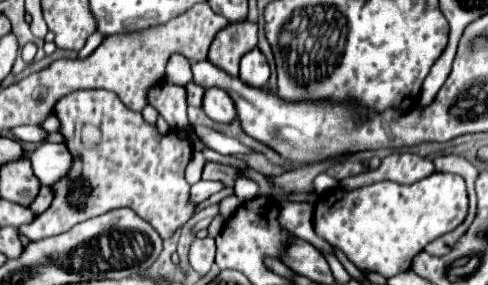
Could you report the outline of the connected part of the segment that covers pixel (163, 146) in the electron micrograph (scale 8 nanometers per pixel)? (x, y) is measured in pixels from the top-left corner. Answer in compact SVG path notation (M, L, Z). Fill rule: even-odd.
M106 90L72 92L56 104L54 114L60 118L60 132L66 136L76 162L68 174L68 182L52 186L56 190L52 206L36 216L36 222L18 228L22 236L36 242L122 206L132 208L150 222L164 240L192 218L198 204L190 200L190 184L184 178L184 168L192 158L188 140L180 140L172 132L160 136L156 126L150 126L140 112L128 110L116 94ZM76 188L92 188L80 206L72 204Z

